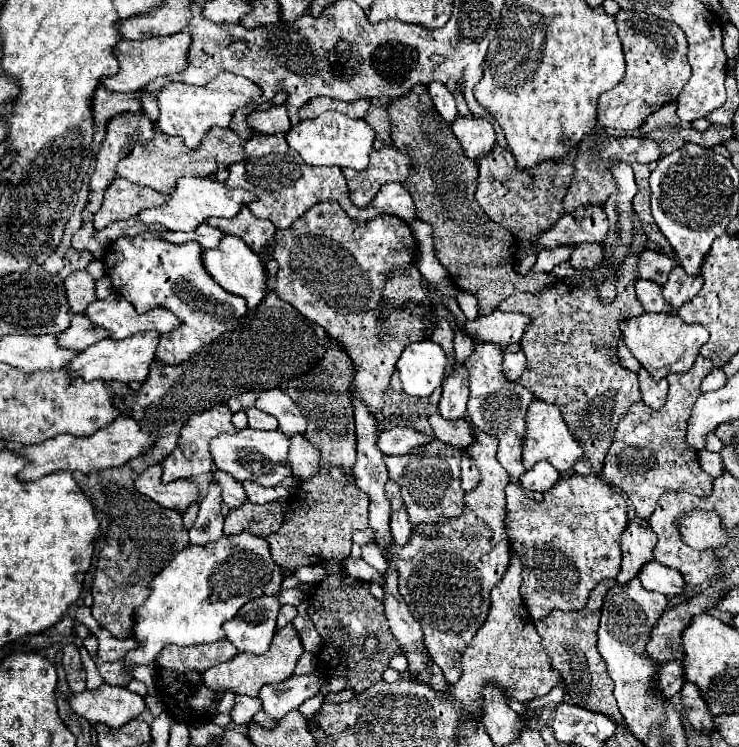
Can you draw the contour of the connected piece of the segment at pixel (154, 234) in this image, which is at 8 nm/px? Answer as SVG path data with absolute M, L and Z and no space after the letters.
M146 231L136 237L120 235L106 251L104 263L112 279L114 291L120 293L136 311L150 311L154 307L166 307L174 311L182 325L172 333L160 335L156 359L178 365L186 361L194 351L210 343L218 335L236 327L238 319L248 313L246 301L238 295L224 291L202 267L202 247L194 241L174 245L158 235L158 231Z

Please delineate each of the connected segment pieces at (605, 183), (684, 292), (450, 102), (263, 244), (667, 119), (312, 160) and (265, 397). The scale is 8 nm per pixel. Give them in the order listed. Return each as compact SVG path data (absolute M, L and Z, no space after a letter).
M590 133L586 135L578 145L578 155L574 161L576 173L572 179L572 185L568 189L568 195L564 197L564 211L572 213L576 207L582 205L602 205L610 193L616 193L616 187L612 183L612 173L608 171L608 165L614 161L626 161L626 163L650 163L658 161L662 157L660 145L646 137L606 137L602 133Z
M676 267L674 271L678 271L678 277L672 277L672 279L662 287L662 293L664 293L666 303L670 303L670 307L676 311L676 309L682 307L686 301L690 301L692 297L698 295L698 291L702 289L702 279L688 275L682 267Z
M430 83L428 85L428 93L434 101L434 107L436 111L442 115L442 119L446 123L454 123L454 119L458 117L458 111L456 111L456 101L454 101L454 95L446 89L446 85L442 83Z
M242 207L242 211L232 219L208 219L208 223L212 227L220 227L222 233L226 233L226 235L240 237L254 253L262 255L264 261L270 259L270 255L266 251L274 243L276 227L274 227L274 223L270 223L266 219L254 217L248 211L248 207Z
M676 101L666 103L664 107L660 107L656 113L652 113L644 121L644 125L638 129L642 135L646 135L651 131L658 130L665 127L675 128L678 127L680 119L676 115Z
M326 111L310 121L300 121L286 133L288 145L302 155L308 165L338 165L362 171L368 165L368 155L372 151L376 133L362 119L350 119L346 115L338 115L336 111Z
M270 389L270 391L262 391L256 407L268 415L274 415L280 423L280 431L286 437L294 437L294 435L304 435L306 433L306 419L304 415L298 411L296 403L282 393L280 389Z

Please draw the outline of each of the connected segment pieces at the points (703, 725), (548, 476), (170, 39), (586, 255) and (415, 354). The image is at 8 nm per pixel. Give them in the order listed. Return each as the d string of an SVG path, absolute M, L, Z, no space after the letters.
M686 681L682 687L682 705L686 709L686 717L698 731L716 731L714 717L710 715L710 707L706 707L706 701L702 699L698 687L694 683Z
M542 461L542 463L536 463L532 469L524 471L524 475L518 477L518 483L526 491L544 493L544 491L548 491L558 481L558 477L560 477L558 471L554 471L554 467L550 467L550 463Z
M188 31L168 35L168 37L150 37L146 41L128 41L122 39L118 47L114 49L114 55L120 61L120 73L102 79L100 85L104 85L108 91L120 91L120 93L134 93L146 87L150 81L154 81L160 75L170 75L184 71L188 67L188 51L190 51L192 35Z
M582 243L582 245L578 245L574 249L574 253L572 253L572 259L570 259L572 267L576 267L576 269L580 269L580 267L592 269L592 267L598 265L598 261L600 261L598 243Z
M418 341L404 347L396 367L400 369L402 387L408 395L428 397L436 387L442 385L448 357L444 349L430 341Z

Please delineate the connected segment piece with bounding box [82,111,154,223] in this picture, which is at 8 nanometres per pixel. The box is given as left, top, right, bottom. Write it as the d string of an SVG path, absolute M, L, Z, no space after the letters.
M142 111L142 115L116 115L116 117L110 119L108 129L106 129L106 137L102 141L102 147L100 147L98 155L96 155L96 169L94 169L94 173L90 177L90 193L88 193L88 203L86 203L84 211L82 211L82 223L94 219L94 213L102 205L106 187L110 187L110 183L116 179L116 165L118 165L118 161L122 161L132 151L132 141L148 143L152 137L154 137L152 121L144 115L144 111Z

